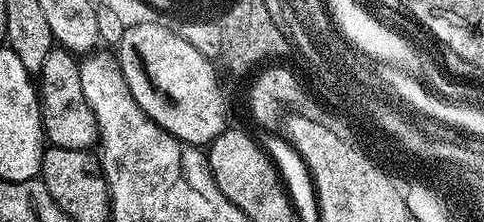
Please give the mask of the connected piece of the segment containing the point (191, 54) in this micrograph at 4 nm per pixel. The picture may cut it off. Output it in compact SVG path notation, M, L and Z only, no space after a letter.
M164 22L137 24L126 27L120 32L121 40L117 43L115 54L121 73L127 81L131 97L139 109L167 133L174 135L186 145L208 145L220 131L225 130L225 99L221 96L221 87L217 84L217 75L213 72L214 64L196 48L196 42L188 41L176 35Z

